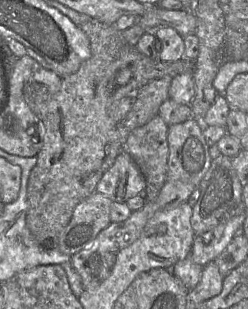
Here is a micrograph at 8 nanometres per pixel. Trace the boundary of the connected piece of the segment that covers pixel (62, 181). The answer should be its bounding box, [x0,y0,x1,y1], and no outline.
[24,19,193,249]

